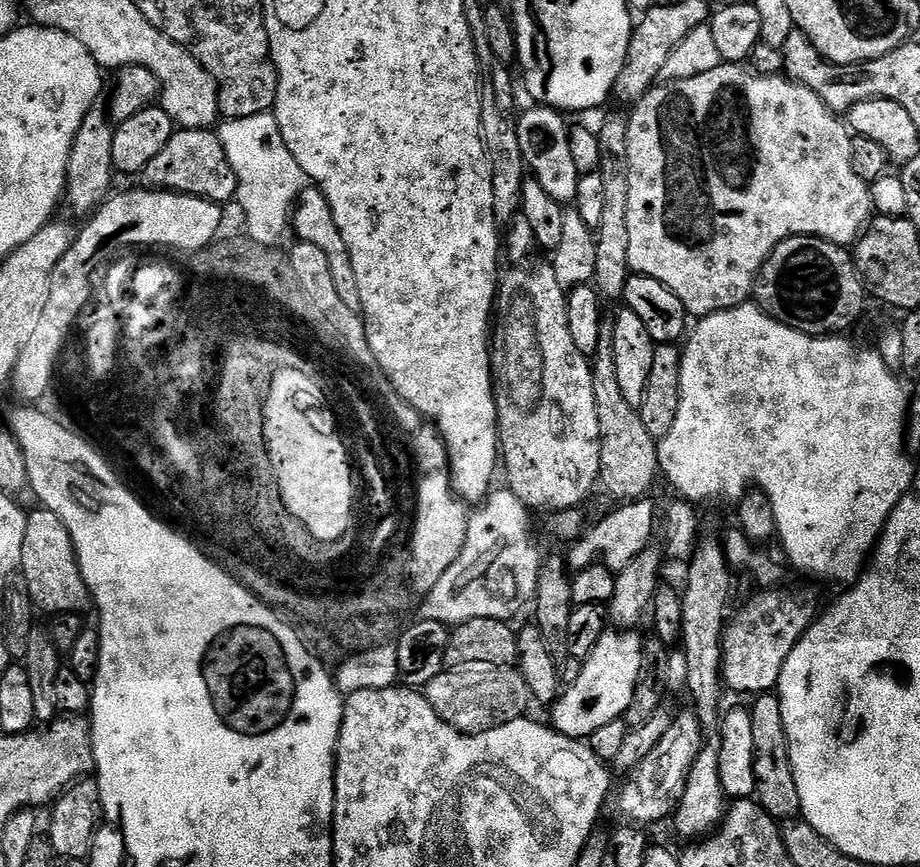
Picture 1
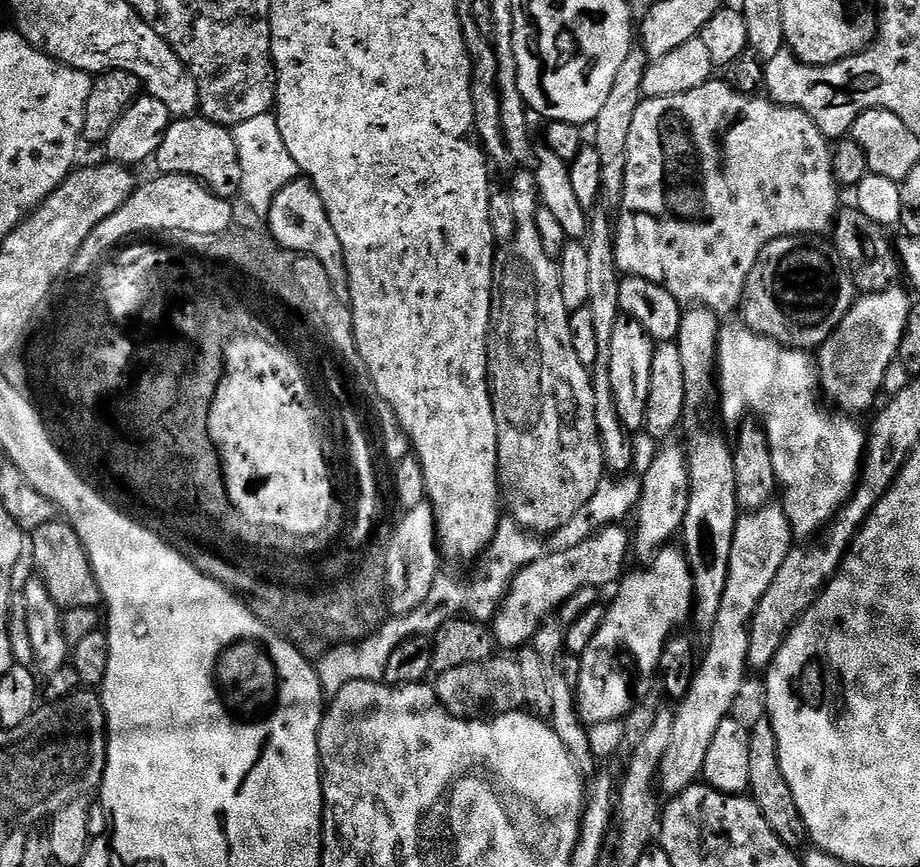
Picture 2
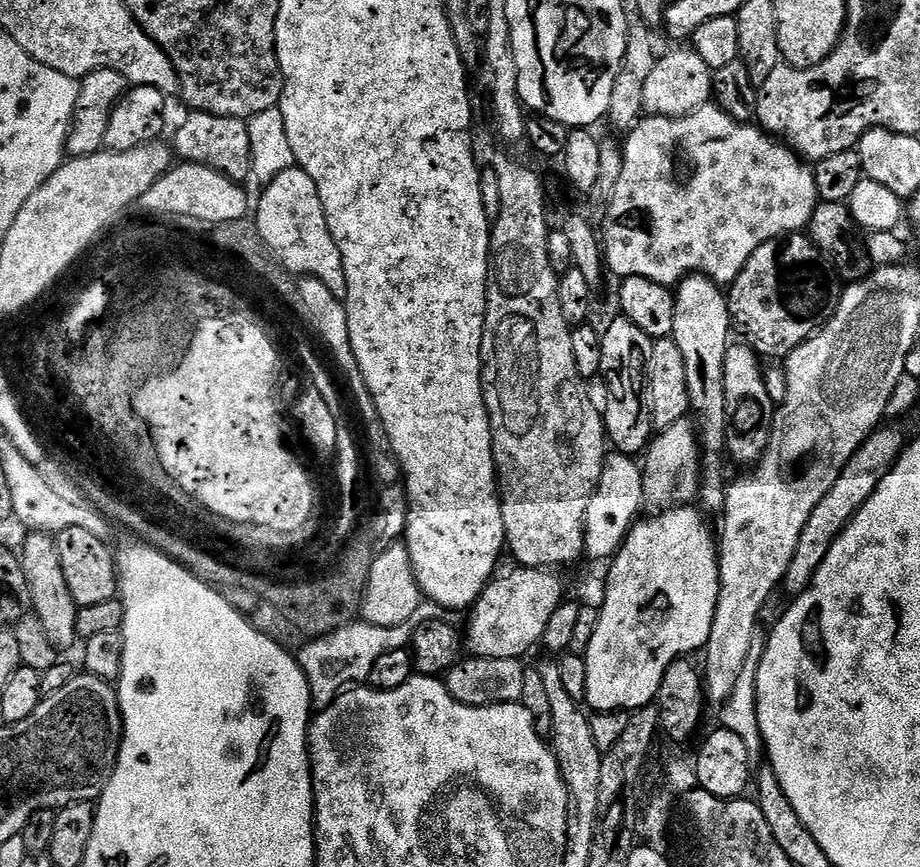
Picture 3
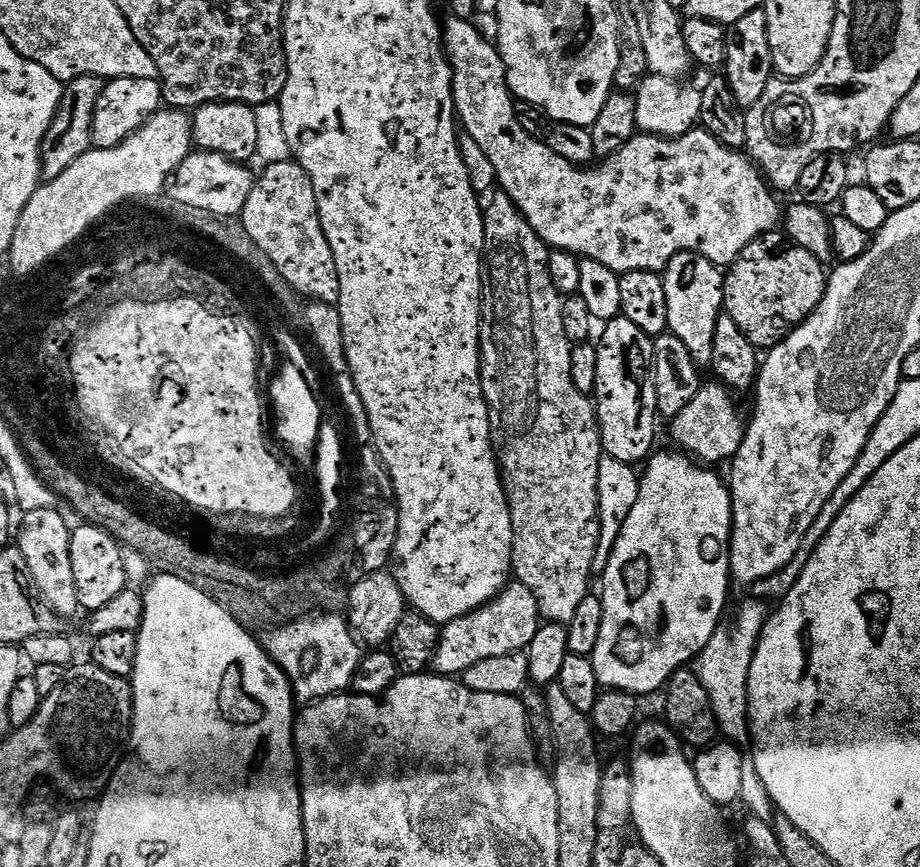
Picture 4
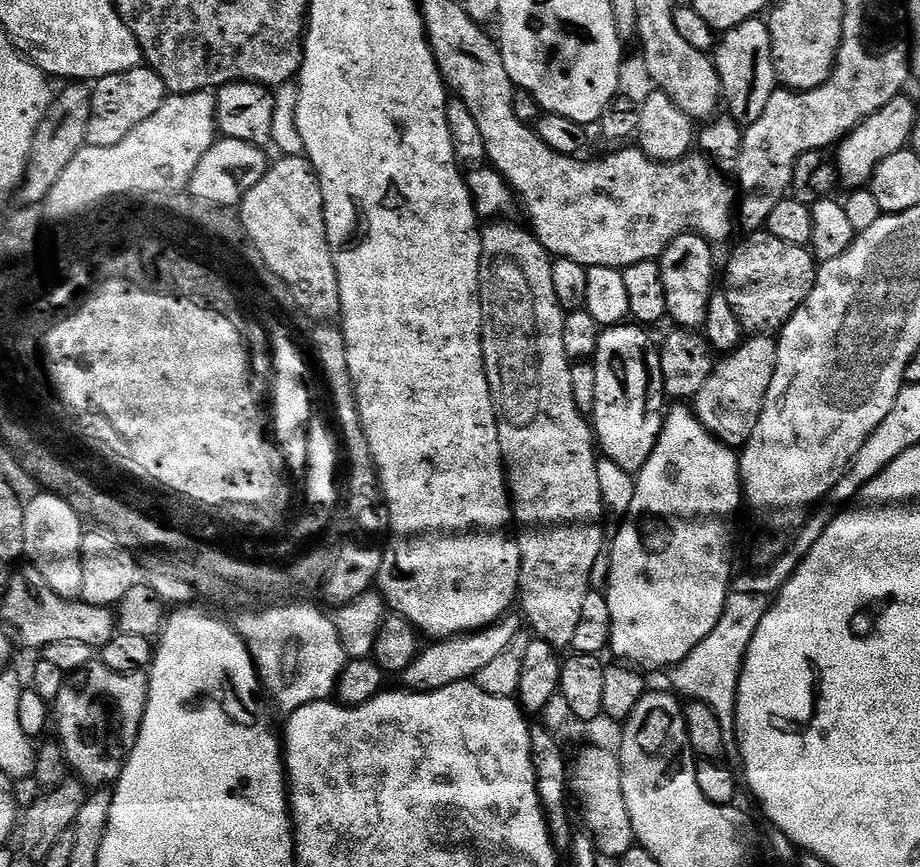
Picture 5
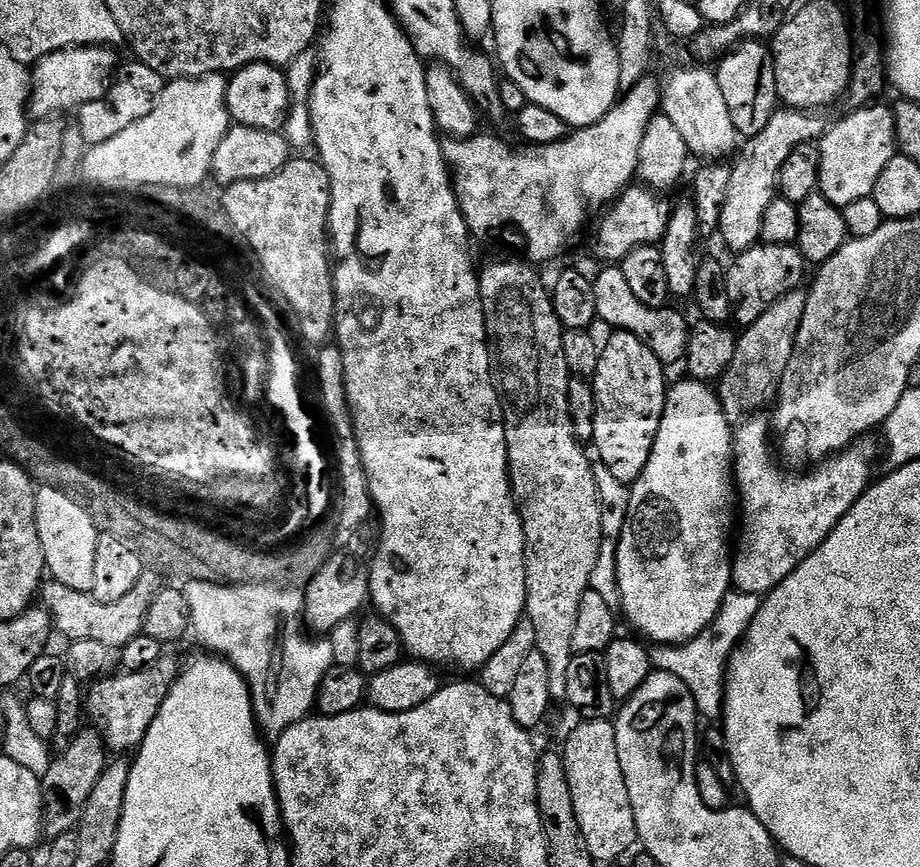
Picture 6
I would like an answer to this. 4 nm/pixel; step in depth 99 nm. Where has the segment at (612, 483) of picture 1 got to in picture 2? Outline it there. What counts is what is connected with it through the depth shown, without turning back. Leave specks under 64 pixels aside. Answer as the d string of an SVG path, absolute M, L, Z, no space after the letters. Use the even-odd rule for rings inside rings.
M597 206L591 209L588 222L586 243L590 254L588 309L594 317L594 327L598 338L598 362L590 369L592 389L594 390L594 422L598 422L598 434L602 442L604 467L612 474L628 474L632 469L632 440L627 428L622 426L622 418L618 416L618 406L614 406L614 390L610 386L610 341L614 338L614 326L618 326L620 299L618 290L622 273L616 265L616 246L614 243L614 222L609 209Z

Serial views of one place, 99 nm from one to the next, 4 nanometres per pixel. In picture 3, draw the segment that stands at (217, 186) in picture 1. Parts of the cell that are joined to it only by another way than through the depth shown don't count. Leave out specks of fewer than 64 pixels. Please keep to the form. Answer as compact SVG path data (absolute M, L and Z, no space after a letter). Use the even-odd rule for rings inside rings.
M189 111L187 115L176 132L176 144L174 143L175 155L181 161L213 168L226 178L237 182L244 182L244 179L252 176L248 120L194 111Z

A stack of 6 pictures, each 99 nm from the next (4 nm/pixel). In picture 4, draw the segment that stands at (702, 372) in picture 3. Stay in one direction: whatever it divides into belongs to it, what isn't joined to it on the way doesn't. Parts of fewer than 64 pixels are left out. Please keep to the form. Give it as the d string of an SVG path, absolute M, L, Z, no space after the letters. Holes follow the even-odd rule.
M679 252L670 258L662 275L666 286L668 332L690 350L697 366L711 365L714 326L718 326L718 318L724 312L725 273L721 265L702 258L697 252Z

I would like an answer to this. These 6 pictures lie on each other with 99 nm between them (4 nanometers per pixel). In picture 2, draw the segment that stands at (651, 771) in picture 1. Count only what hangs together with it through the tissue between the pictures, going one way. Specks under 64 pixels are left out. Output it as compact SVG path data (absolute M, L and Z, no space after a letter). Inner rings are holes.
M769 502L763 508L745 511L736 523L734 546L730 546L730 578L726 578L726 594L722 594L722 606L718 606L718 618L714 622L712 631L706 636L708 653L699 661L689 692L675 705L674 738L670 741L670 750L666 750L666 758L662 758L658 781L659 791L665 797L674 797L701 779L706 754L710 750L710 741L714 739L718 726L722 726L722 722L729 719L731 712L728 711L735 706L736 699L744 688L744 671L749 671L750 668L748 651L751 620L758 609L758 604L762 602L762 596L769 589L775 574L781 569L782 562L793 547L792 524L779 503Z

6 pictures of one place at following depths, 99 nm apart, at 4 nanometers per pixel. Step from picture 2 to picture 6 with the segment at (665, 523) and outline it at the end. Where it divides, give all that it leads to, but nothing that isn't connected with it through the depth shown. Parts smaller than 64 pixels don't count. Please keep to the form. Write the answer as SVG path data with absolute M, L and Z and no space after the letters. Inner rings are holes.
M797 290L786 294L774 302L774 306L770 306L770 310L766 310L758 322L747 325L739 333L734 362L718 381L720 405L724 407L729 421L743 422L759 413L763 404L771 405L775 401L782 374L786 374L786 366L790 366L790 354L794 354L794 342L798 338L798 326L802 322L807 301L807 291Z

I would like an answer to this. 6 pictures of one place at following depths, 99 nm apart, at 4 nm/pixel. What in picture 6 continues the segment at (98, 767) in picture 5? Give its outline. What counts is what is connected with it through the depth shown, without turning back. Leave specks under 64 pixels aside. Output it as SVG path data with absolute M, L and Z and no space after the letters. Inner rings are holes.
M162 654L158 662L154 662L154 666L146 666L146 670L121 671L120 676L108 674L97 679L87 689L87 719L92 719L97 724L95 727L102 733L104 747L109 753L128 754L124 752L131 753L139 749L140 743L146 738L148 727L152 725L152 720L158 714L162 702L166 702L166 694L170 694L172 684L181 671L182 664L168 654Z

